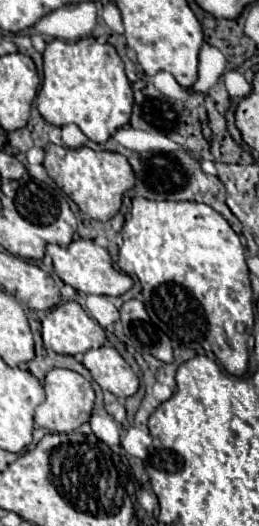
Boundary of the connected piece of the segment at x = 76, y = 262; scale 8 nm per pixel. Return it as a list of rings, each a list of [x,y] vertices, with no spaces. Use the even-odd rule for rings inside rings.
[[[74,240],[66,247],[47,244],[46,252],[52,258],[53,269],[64,284],[70,284],[80,294],[104,294],[104,296],[122,296],[132,288],[132,278],[124,272],[114,270],[112,258],[106,248],[98,246],[94,240]]]

